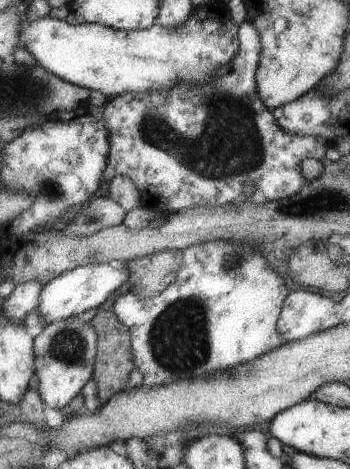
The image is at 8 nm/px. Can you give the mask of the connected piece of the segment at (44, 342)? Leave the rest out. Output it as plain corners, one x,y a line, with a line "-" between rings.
71,317
45,326
35,336
36,371
43,400
54,410
67,406
85,384
94,378
95,359
98,356
98,330
91,321

